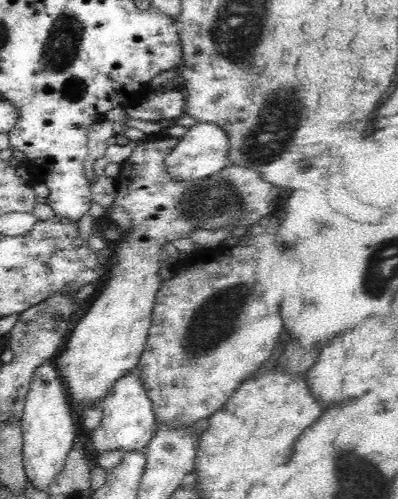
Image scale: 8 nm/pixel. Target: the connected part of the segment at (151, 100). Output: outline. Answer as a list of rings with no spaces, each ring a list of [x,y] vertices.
[[[173,87],[171,90],[151,91],[143,103],[126,109],[125,123],[113,122],[114,136],[121,139],[122,133],[134,120],[153,121],[172,124],[183,116],[184,96],[181,88]]]

